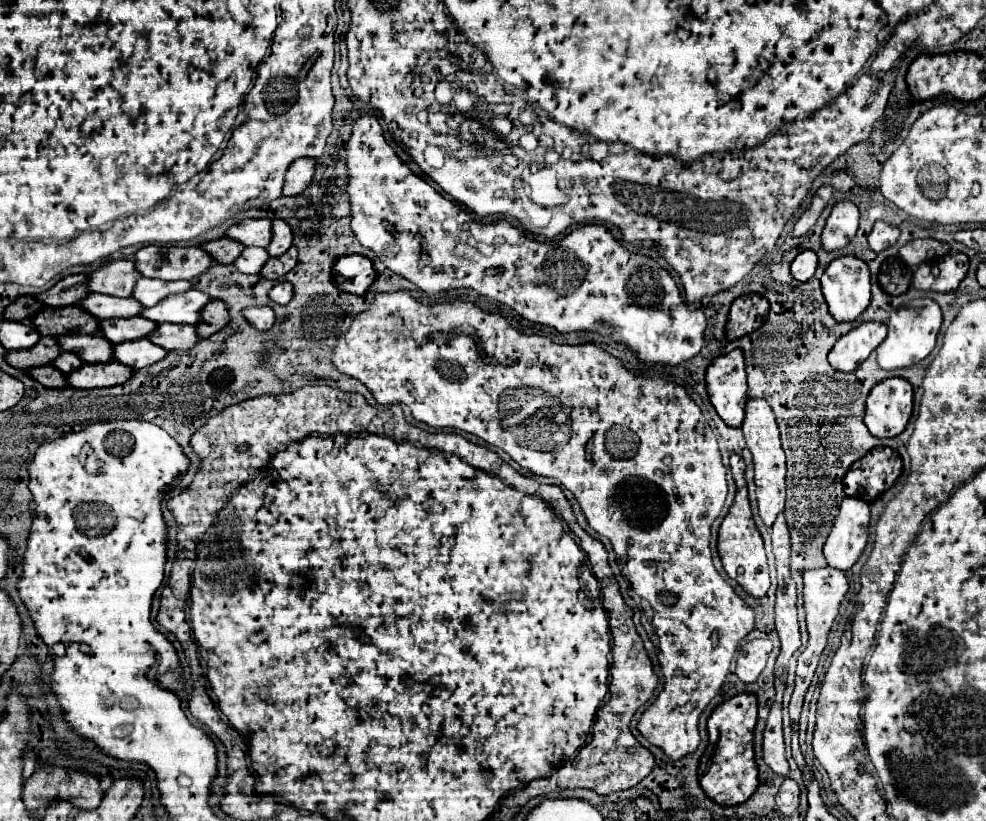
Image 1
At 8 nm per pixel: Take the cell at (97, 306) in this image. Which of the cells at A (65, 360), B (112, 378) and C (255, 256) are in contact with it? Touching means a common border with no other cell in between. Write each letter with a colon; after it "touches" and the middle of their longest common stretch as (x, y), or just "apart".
A: apart
B: apart
C: apart

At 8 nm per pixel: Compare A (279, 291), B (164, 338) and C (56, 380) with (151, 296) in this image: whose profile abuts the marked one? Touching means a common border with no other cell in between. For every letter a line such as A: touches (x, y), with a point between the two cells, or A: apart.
A: apart
B: apart
C: apart

